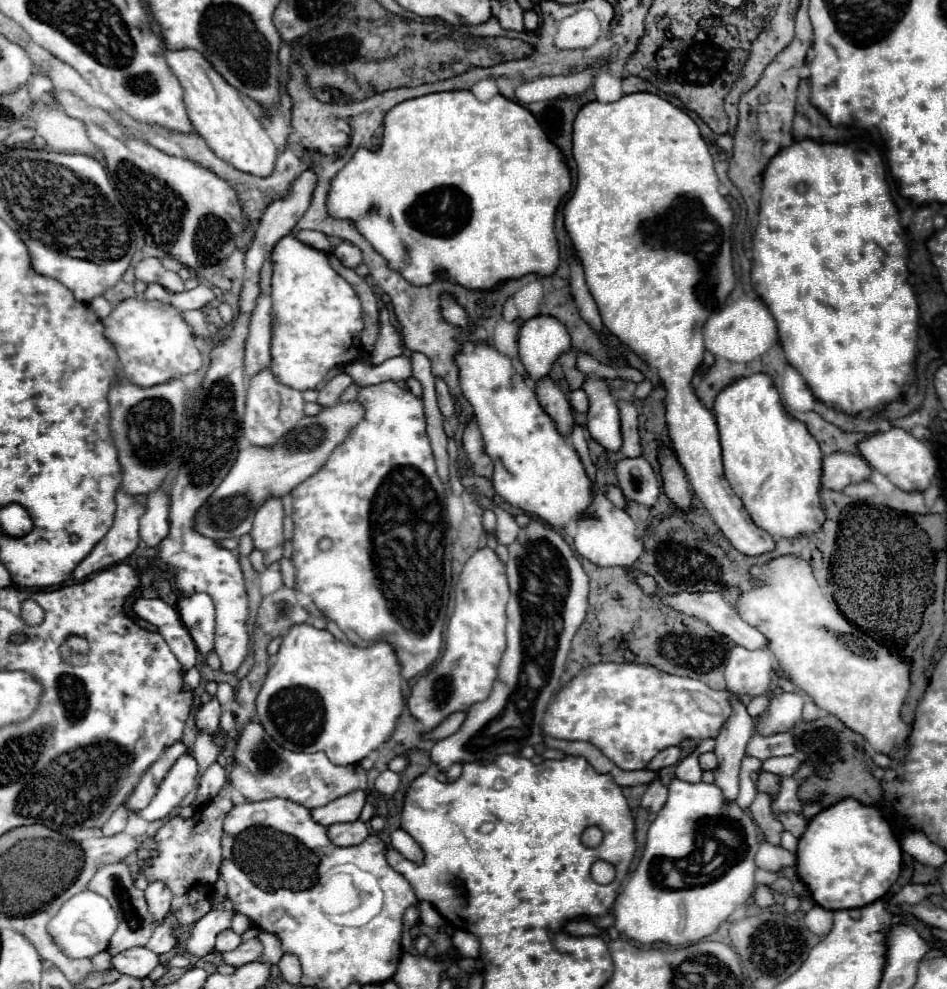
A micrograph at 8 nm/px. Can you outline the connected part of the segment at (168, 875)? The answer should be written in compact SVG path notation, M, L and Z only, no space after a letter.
M217 795L207 807L197 811L191 819L183 817L169 819L155 835L159 857L141 863L149 881L161 879L173 891L171 909L177 911L179 927L191 925L211 909L209 895L213 893L213 885L219 877L219 865L221 865L223 819L231 807L233 803L227 795Z

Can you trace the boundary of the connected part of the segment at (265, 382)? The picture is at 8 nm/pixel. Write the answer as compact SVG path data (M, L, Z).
M259 371L259 375L253 375L249 381L247 391L247 407L245 407L245 421L243 421L243 435L245 439L255 447L273 447L291 427L299 423L303 417L305 401L297 389L291 389L283 383L279 383L273 373Z

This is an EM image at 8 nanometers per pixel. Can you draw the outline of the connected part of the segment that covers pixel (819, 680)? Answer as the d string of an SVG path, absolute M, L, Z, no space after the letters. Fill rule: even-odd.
M779 555L769 563L749 569L749 587L737 597L737 611L743 621L759 629L769 643L769 651L777 657L787 679L807 693L817 707L841 719L849 729L861 733L869 745L889 759L903 761L911 727L901 721L901 707L909 691L909 661L889 653L887 647L853 627L835 603L825 607L825 593L813 577L809 561L797 555Z

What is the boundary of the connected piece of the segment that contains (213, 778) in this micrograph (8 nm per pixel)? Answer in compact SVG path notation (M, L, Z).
M213 763L211 767L207 767L201 775L201 781L199 781L199 791L197 791L195 805L197 807L207 805L223 789L225 781L227 781L227 773L219 763Z

